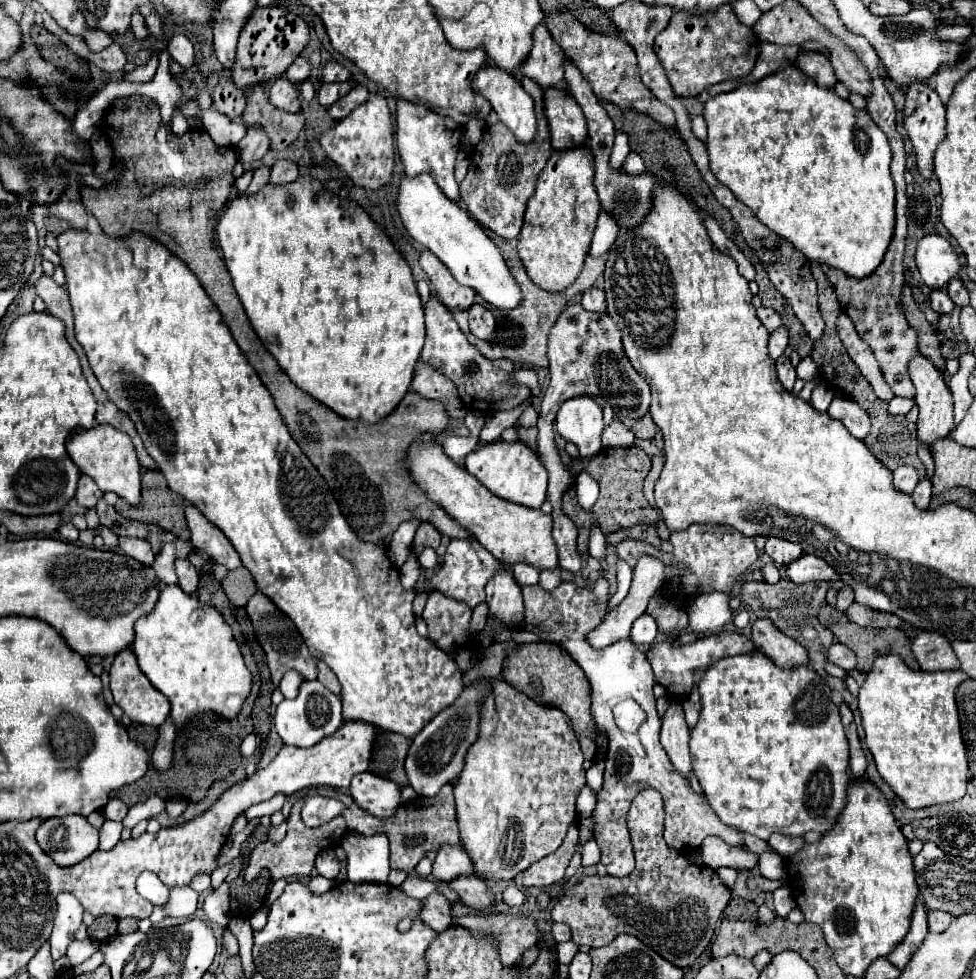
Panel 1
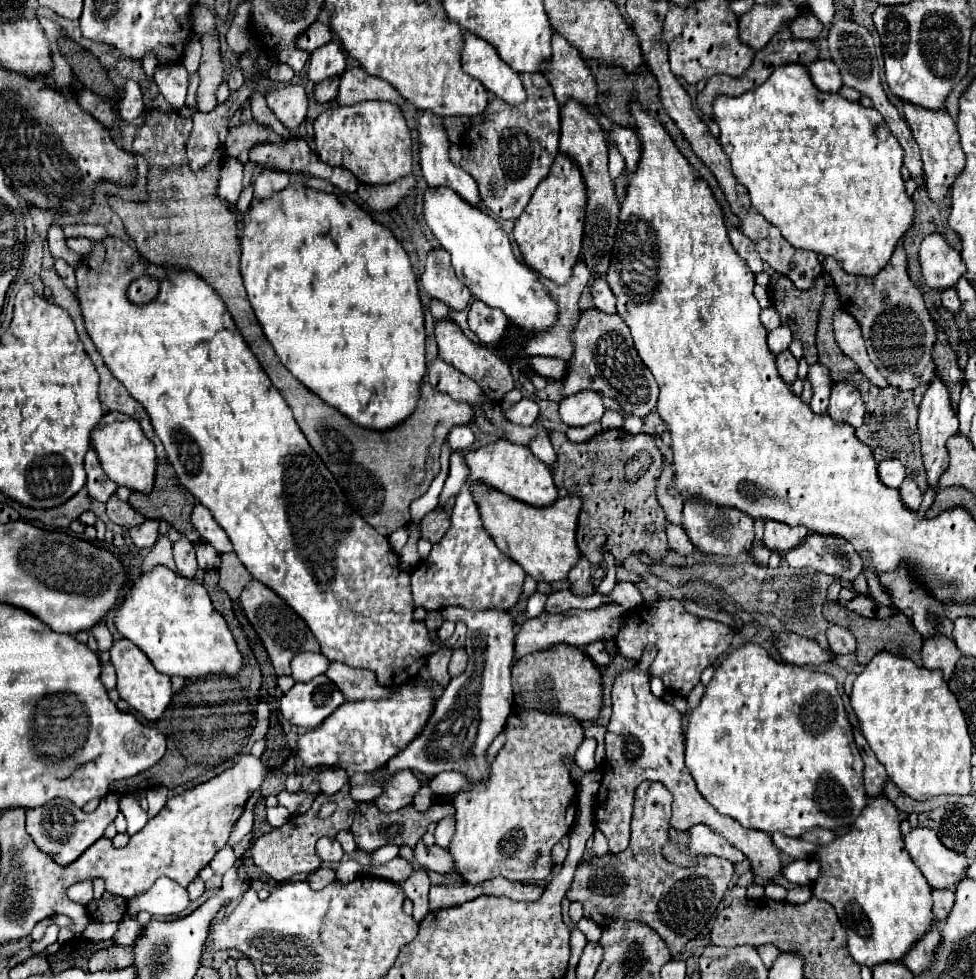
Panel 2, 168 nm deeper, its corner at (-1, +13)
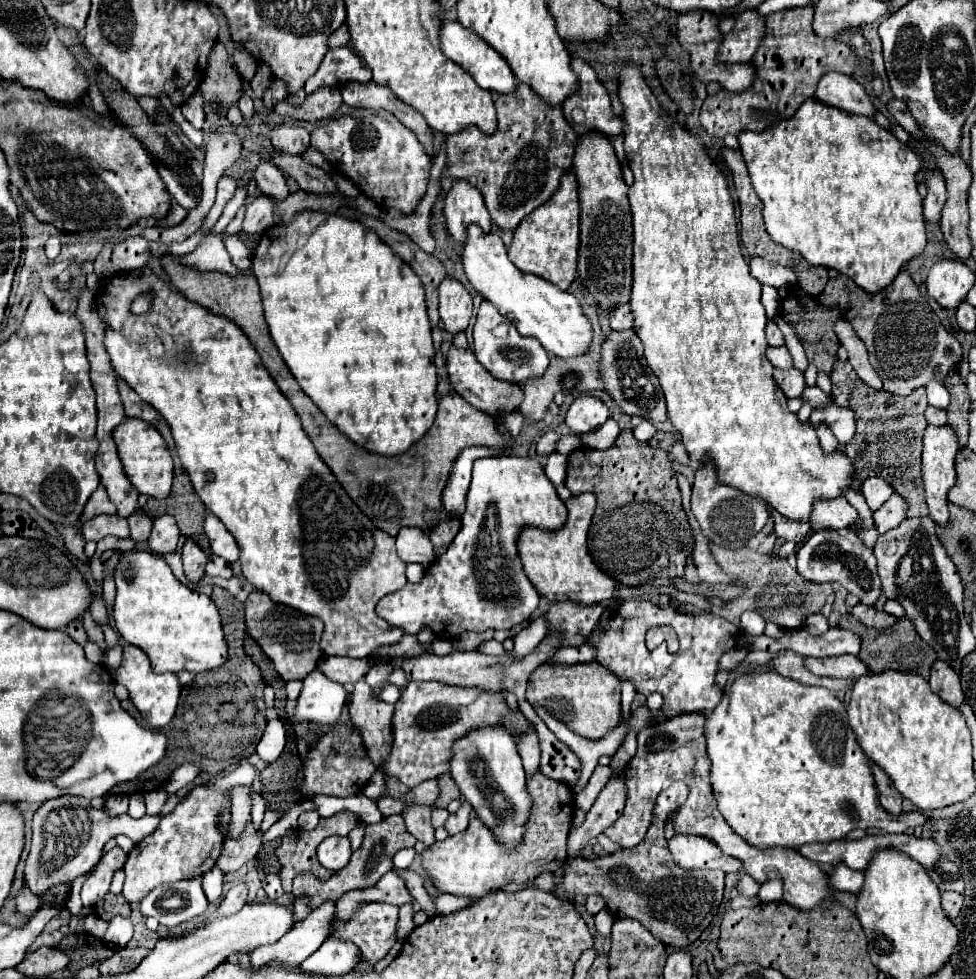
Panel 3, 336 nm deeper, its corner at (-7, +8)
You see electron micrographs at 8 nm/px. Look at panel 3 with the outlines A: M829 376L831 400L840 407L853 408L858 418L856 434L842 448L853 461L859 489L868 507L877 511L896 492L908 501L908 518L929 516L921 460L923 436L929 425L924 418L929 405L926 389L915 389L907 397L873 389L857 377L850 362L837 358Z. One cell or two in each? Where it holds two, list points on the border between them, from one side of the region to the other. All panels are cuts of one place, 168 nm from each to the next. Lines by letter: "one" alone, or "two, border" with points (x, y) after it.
A: two, border (859, 483), (868, 476), (880, 476), (890, 483), (895, 491)

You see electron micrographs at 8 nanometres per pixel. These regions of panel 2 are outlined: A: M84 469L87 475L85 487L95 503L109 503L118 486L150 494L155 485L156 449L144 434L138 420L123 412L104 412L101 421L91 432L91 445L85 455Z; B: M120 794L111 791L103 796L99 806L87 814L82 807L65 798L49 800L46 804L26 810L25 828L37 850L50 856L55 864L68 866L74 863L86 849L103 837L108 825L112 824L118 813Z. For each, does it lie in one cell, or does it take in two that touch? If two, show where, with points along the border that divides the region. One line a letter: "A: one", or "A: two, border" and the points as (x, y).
A: two, border (92, 444), (101, 468), (119, 485)
B: one

